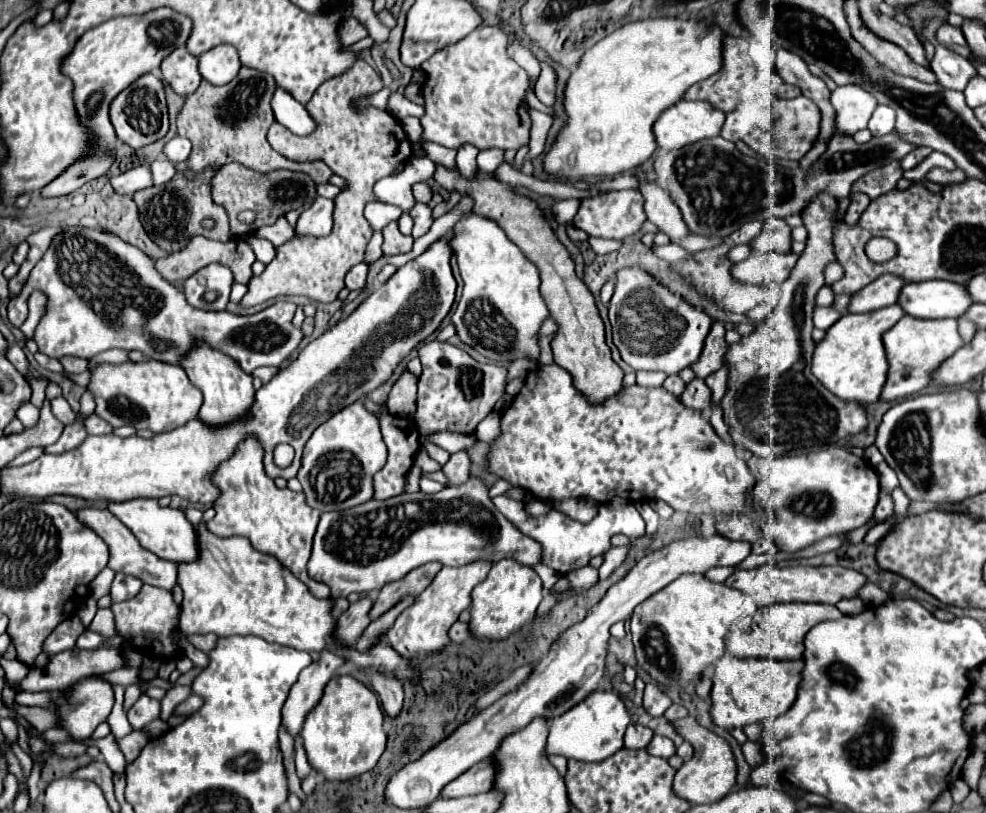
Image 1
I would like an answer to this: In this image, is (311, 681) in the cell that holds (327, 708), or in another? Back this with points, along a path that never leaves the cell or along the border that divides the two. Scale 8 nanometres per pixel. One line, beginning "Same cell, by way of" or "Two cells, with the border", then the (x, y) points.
Two cells, with the border (300, 735), (305, 718), (323, 697), (325, 686), (335, 677)

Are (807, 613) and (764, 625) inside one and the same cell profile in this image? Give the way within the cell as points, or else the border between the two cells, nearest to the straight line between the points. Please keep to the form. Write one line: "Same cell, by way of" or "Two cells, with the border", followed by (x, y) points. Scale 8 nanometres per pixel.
Same cell, by way of (783, 612)

